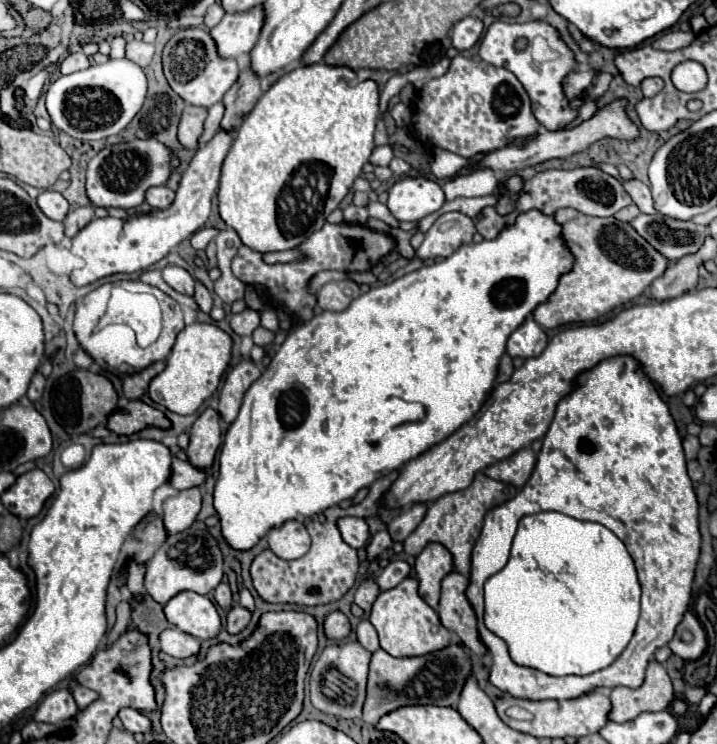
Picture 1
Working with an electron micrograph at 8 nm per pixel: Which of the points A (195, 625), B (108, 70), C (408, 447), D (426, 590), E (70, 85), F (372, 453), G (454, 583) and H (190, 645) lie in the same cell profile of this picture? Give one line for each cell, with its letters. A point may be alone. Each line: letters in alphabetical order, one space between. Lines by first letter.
A
B E
C F
D
G
H

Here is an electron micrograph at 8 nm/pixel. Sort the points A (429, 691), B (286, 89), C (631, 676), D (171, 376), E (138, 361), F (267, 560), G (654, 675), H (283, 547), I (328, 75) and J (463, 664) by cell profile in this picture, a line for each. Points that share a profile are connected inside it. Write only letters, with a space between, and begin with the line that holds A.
A J
B I
C
D
E
F
G
H

